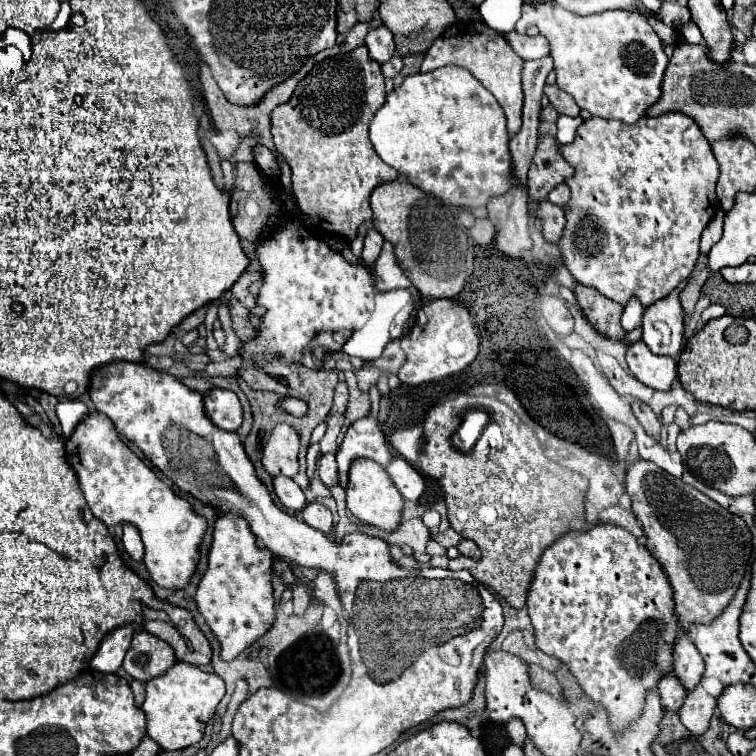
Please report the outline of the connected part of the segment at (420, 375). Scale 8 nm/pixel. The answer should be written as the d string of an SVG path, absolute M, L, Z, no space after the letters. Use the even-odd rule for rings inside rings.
M437 299L425 305L423 311L427 315L427 323L423 327L415 325L407 335L401 337L401 349L405 351L407 361L399 369L397 377L405 385L423 385L451 377L471 365L479 353L478 330L463 305L451 299Z

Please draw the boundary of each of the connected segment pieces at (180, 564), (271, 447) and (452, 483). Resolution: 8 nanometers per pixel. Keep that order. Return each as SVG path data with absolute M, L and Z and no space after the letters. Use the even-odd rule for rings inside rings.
M91 411L87 413L79 425L75 427L73 435L65 441L65 457L71 465L71 469L75 471L77 475L77 481L79 481L79 487L87 499L87 505L89 509L93 511L93 515L97 519L101 519L103 523L109 528L116 525L133 525L137 527L139 535L141 535L141 541L145 545L145 567L151 575L151 579L159 585L159 587L165 587L165 589L183 589L191 575L195 573L195 567L199 563L199 545L201 545L201 539L203 539L203 533L207 529L207 521L205 517L197 515L191 507L189 501L177 497L173 493L173 489L163 483L151 467L147 467L123 441L121 437L117 437L115 433L115 427L109 423L109 419L105 419L105 415L101 415L99 411Z
M279 423L271 431L271 437L263 449L263 467L269 475L285 475L293 477L299 471L297 453L299 453L299 435L297 431L287 425Z
M457 395L443 405L431 409L425 421L425 443L419 453L421 471L439 479L445 491L447 515L451 527L463 537L477 543L481 559L449 560L453 571L467 569L479 583L499 593L513 609L523 609L529 583L533 579L533 567L541 557L541 551L559 539L565 531L587 531L585 519L585 493L587 479L545 455L535 433L501 401L491 397ZM483 409L489 417L495 417L503 431L503 449L493 457L475 457L471 453L457 451L451 445L449 431L455 431L461 421L461 411Z

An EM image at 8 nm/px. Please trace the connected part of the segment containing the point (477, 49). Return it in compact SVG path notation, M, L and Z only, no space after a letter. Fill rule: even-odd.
M463 21L455 23L453 27L445 29L429 47L425 53L421 71L429 73L433 69L445 67L445 65L459 65L473 73L475 79L479 79L485 89L489 89L499 105L503 107L507 115L507 129L511 135L515 135L521 127L521 111L523 111L523 89L521 89L521 65L523 59L511 49L507 39L487 27L483 21Z

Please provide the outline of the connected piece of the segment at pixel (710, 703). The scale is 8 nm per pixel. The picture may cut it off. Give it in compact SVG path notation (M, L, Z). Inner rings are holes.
M697 687L697 691L689 691L679 711L681 723L693 735L703 735L709 729L709 721L713 717L715 705L717 705L715 697L711 697L703 687Z

